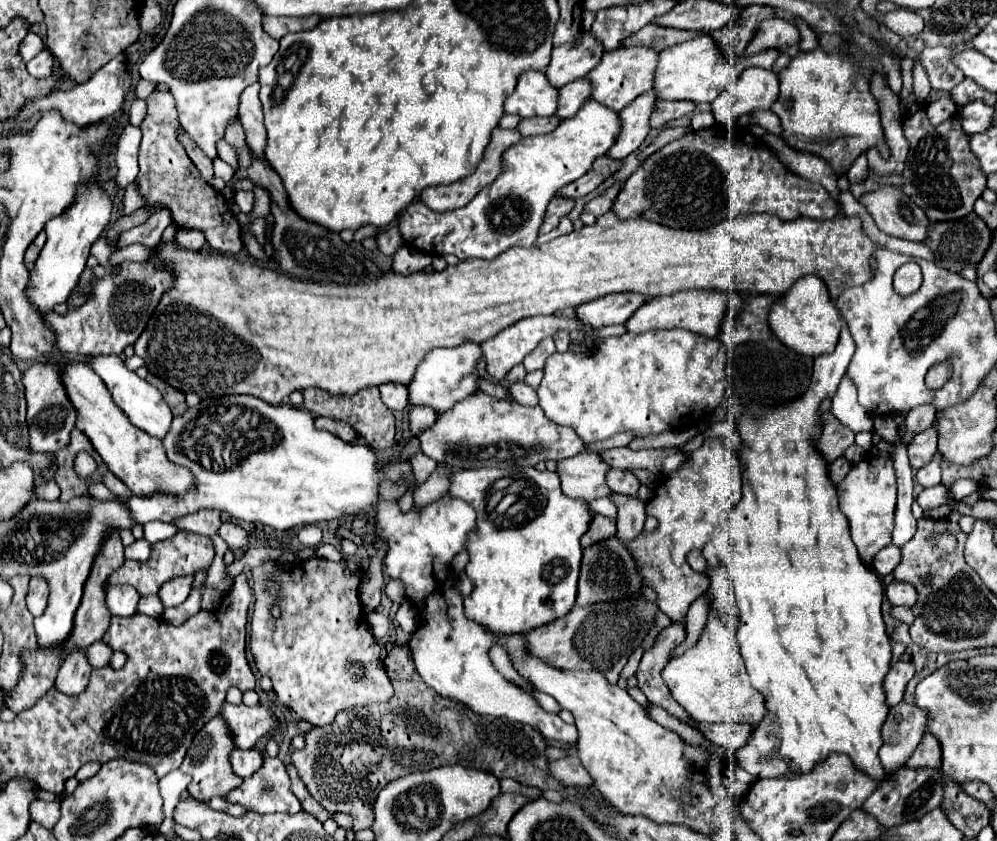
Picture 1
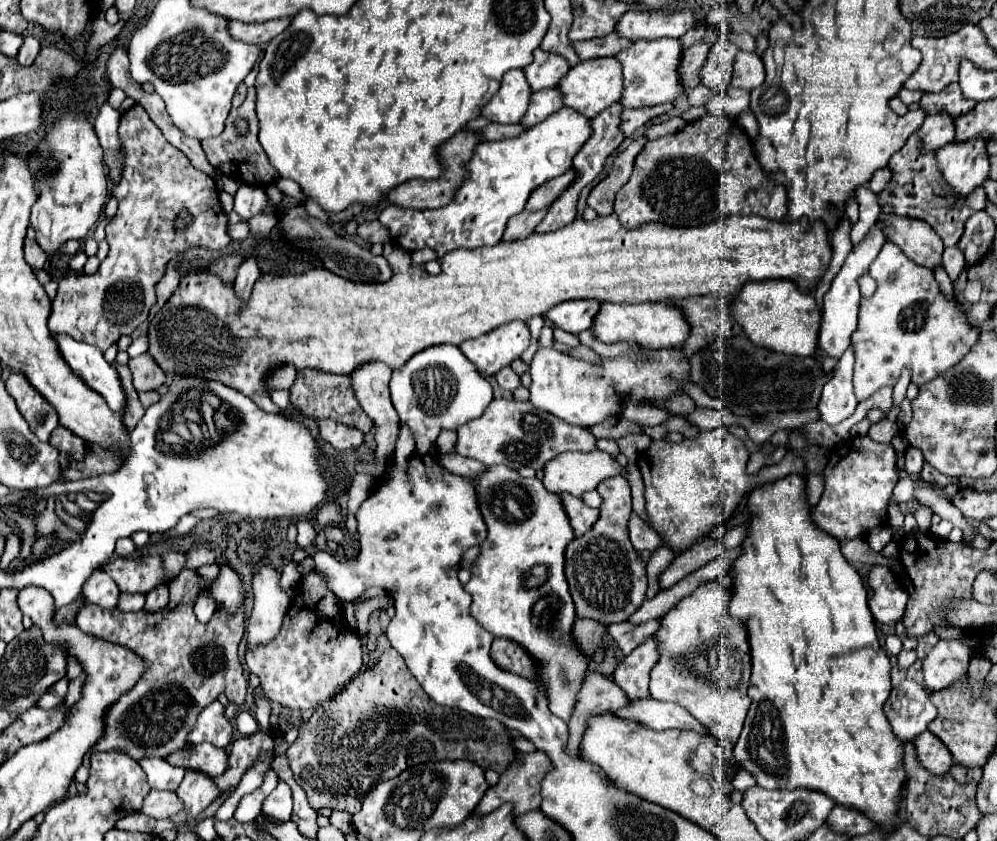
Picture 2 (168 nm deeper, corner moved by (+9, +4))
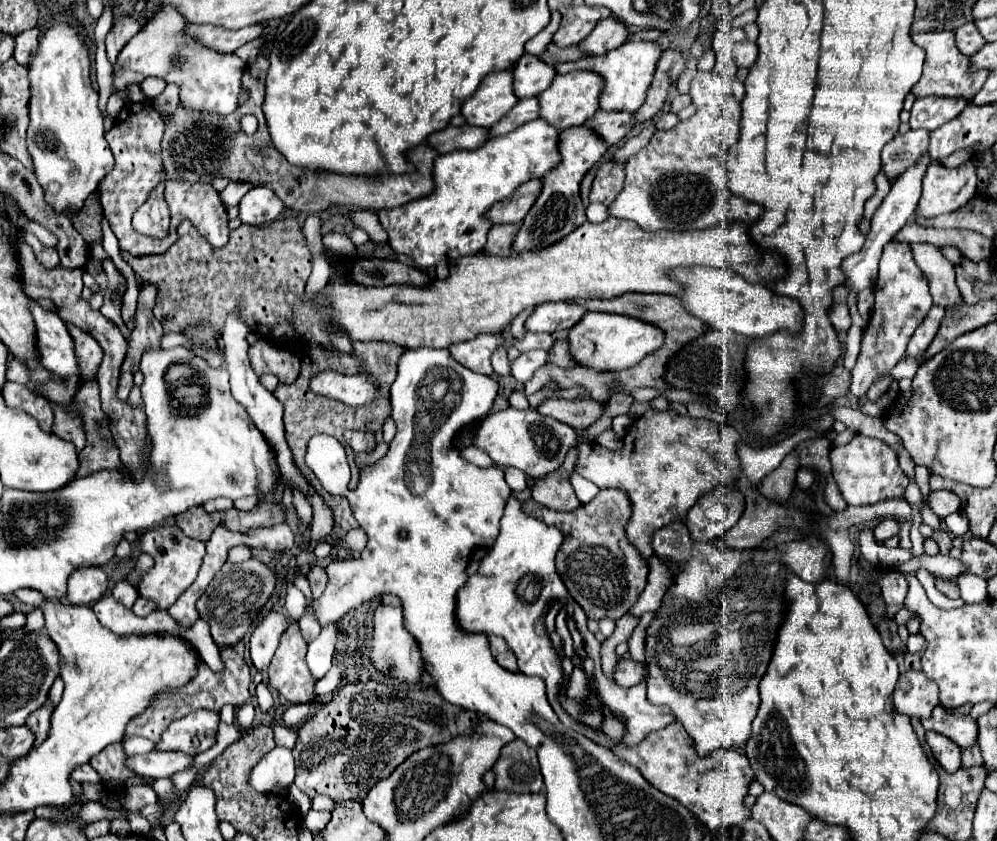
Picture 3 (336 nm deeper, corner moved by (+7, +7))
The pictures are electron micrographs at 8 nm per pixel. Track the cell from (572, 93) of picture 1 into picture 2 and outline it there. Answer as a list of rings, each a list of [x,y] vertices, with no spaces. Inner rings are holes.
[[[543,89],[543,91],[535,91],[531,95],[531,101],[529,101],[529,109],[527,113],[523,115],[521,119],[521,125],[525,129],[537,125],[539,121],[543,121],[545,117],[549,117],[551,113],[559,111],[563,107],[563,99],[559,97],[559,91],[557,89]]]

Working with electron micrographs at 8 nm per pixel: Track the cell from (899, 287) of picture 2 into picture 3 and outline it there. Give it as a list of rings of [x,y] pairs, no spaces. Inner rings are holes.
[[[897,240],[889,242],[889,246],[885,246],[885,254],[881,256],[879,278],[875,284],[873,314],[865,328],[865,338],[861,342],[861,354],[857,358],[855,368],[851,370],[849,392],[853,396],[857,398],[865,396],[871,384],[875,384],[883,374],[889,374],[897,366],[897,362],[905,354],[905,348],[913,332],[925,320],[931,306],[933,306],[933,298],[929,294],[927,278],[915,264],[909,244],[897,242]]]

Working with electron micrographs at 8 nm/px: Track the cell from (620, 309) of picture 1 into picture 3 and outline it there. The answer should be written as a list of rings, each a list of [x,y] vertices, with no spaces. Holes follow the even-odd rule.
[[[547,302],[533,310],[525,326],[529,332],[571,330],[571,326],[575,326],[585,314],[587,308],[573,302]]]

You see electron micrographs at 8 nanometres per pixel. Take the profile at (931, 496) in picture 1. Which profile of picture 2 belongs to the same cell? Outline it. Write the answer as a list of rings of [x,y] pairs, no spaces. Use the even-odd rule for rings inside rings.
[[[919,505],[917,507],[917,513],[915,513],[915,519],[917,519],[917,525],[921,531],[929,531],[931,527],[931,509],[927,509],[925,505]]]

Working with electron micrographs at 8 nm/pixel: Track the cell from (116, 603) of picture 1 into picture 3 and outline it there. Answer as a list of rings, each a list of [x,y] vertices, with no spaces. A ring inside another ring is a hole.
[[[77,568],[67,582],[67,600],[71,604],[95,604],[109,590],[109,578],[103,568]]]

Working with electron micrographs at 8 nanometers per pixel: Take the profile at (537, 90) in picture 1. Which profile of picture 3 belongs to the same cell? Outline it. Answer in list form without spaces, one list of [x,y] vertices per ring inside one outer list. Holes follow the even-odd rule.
[[[491,72],[481,82],[479,90],[463,104],[461,114],[471,126],[493,126],[519,102],[513,94],[513,72]]]

